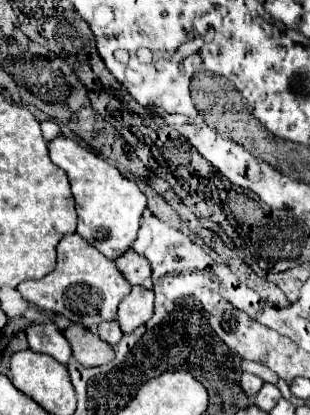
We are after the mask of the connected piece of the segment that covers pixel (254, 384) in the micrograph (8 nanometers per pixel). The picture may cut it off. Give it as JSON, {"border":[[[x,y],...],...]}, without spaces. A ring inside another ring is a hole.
{"border":[[[244,373],[244,375],[242,375],[242,379],[240,379],[240,387],[244,389],[244,393],[246,393],[248,397],[254,397],[254,395],[256,395],[256,391],[260,391],[262,383],[264,383],[264,381],[262,381],[260,377],[250,375],[250,373]]]}

